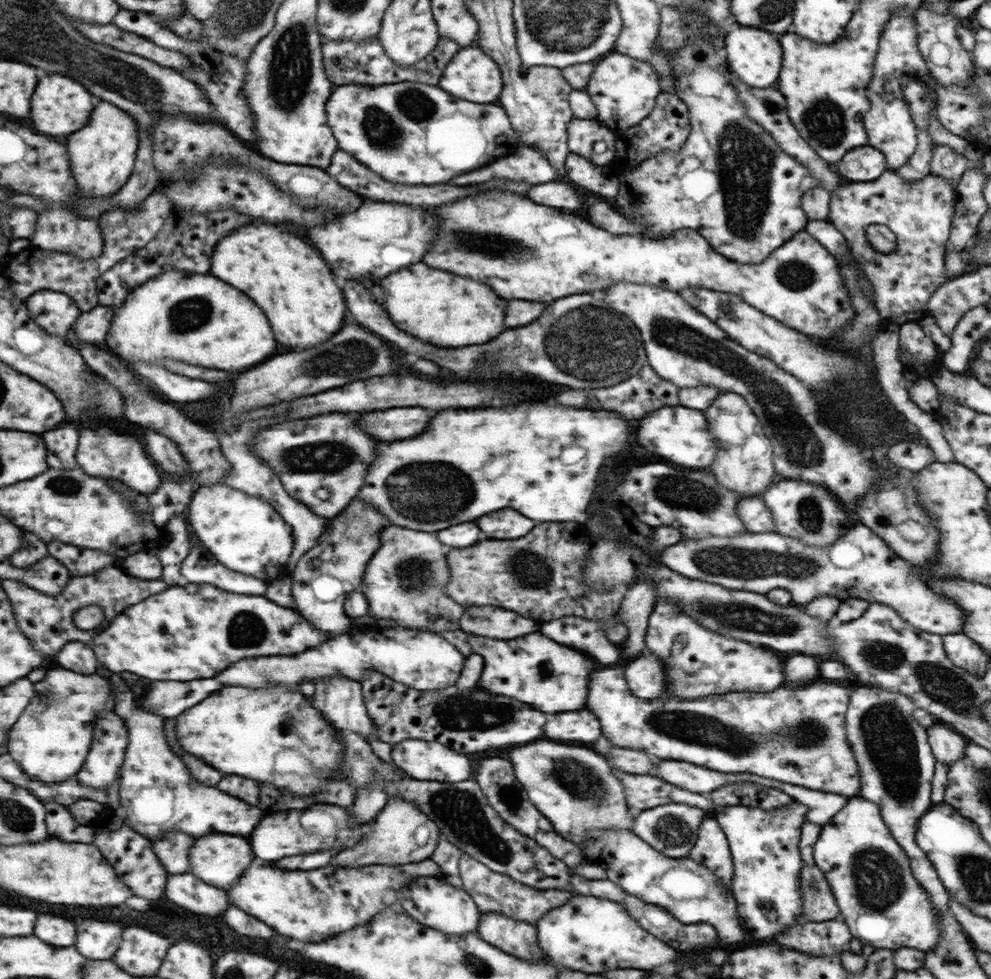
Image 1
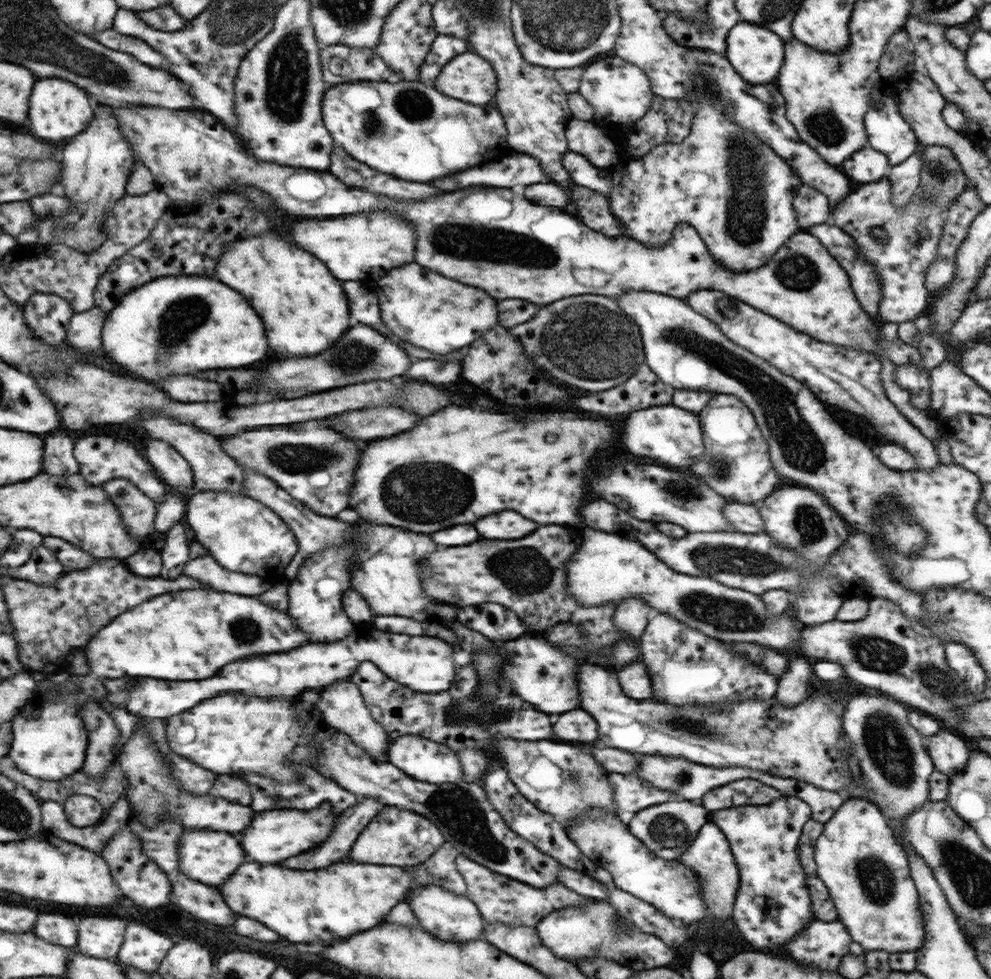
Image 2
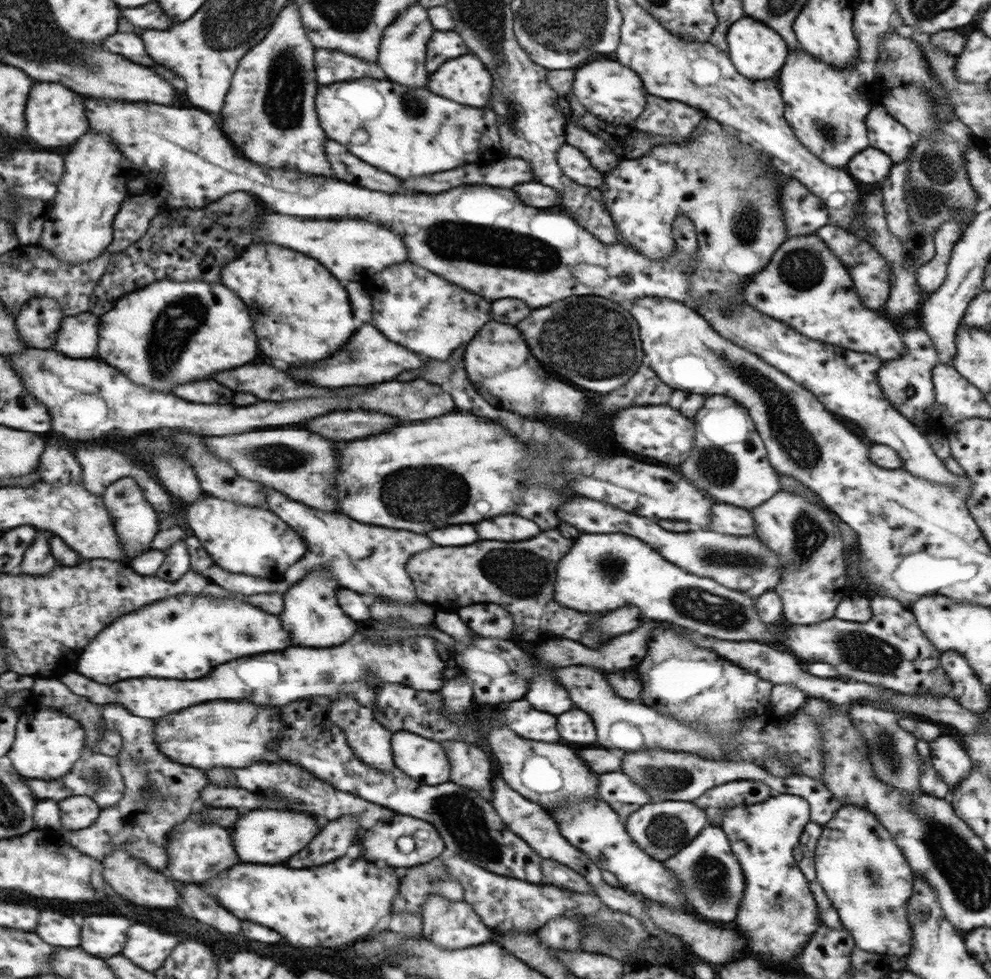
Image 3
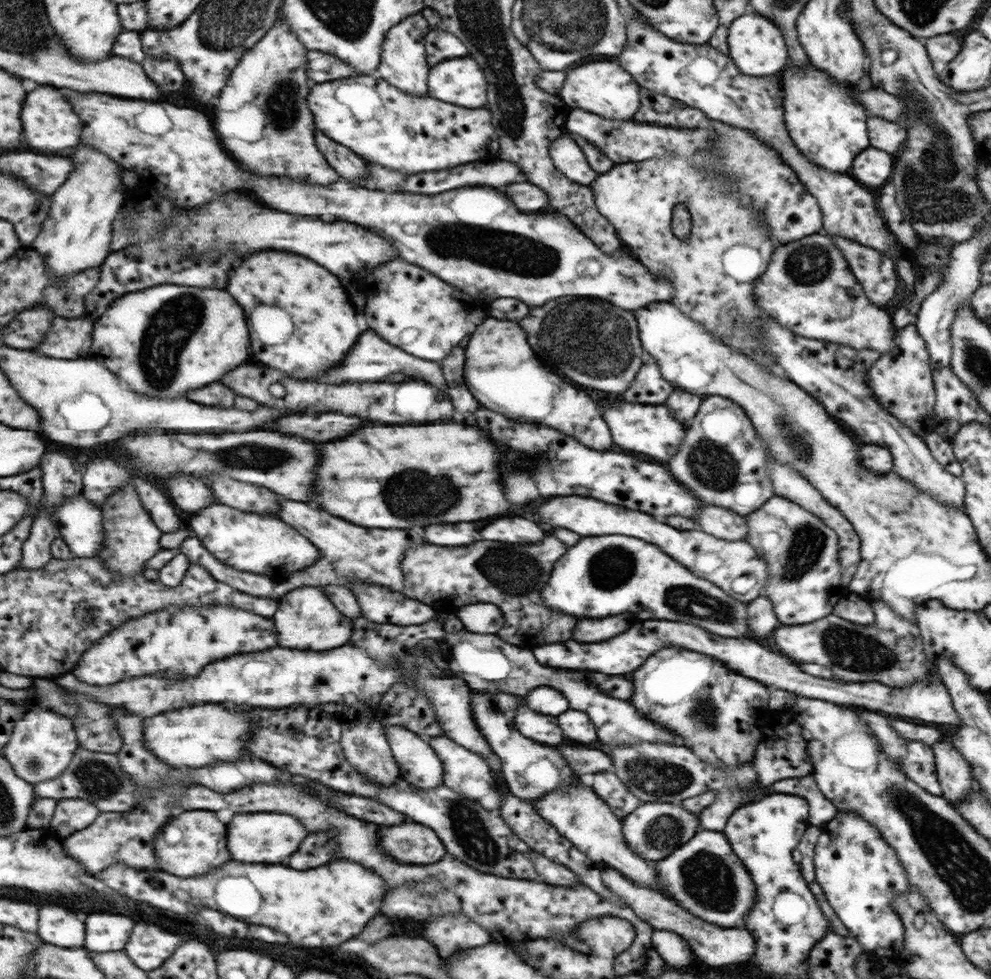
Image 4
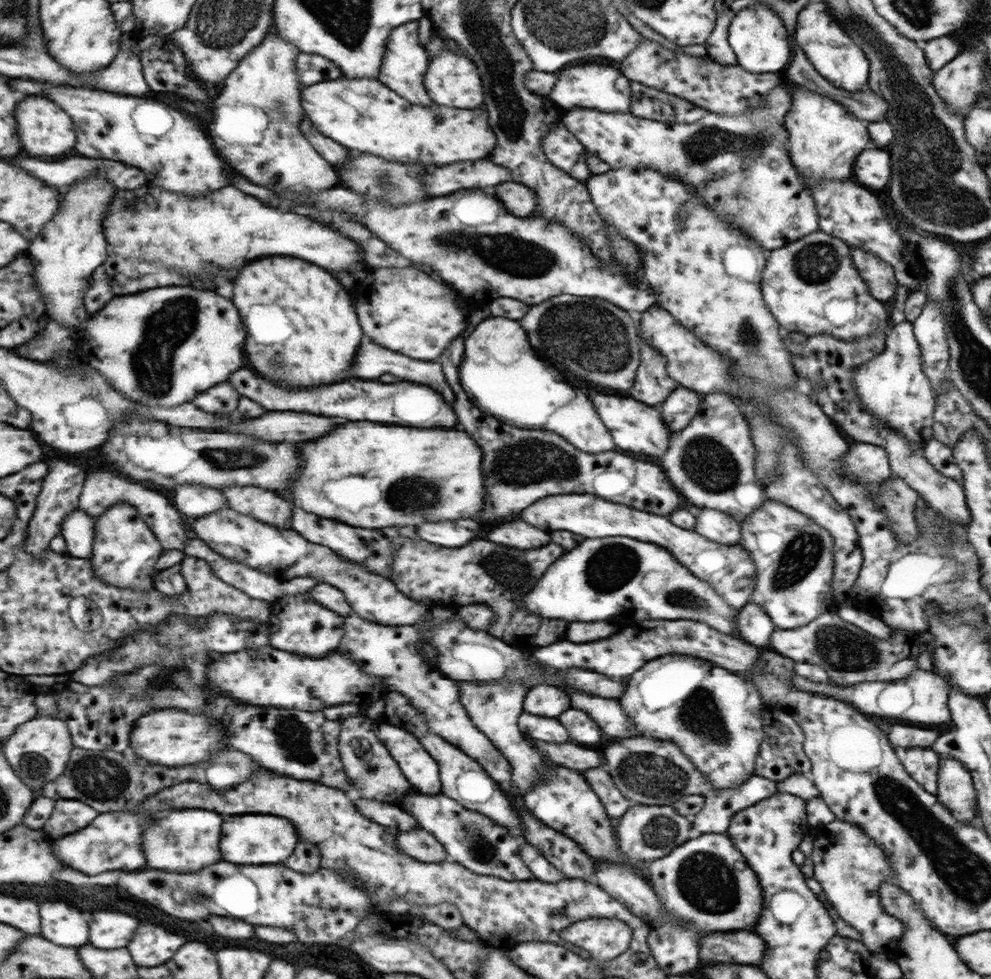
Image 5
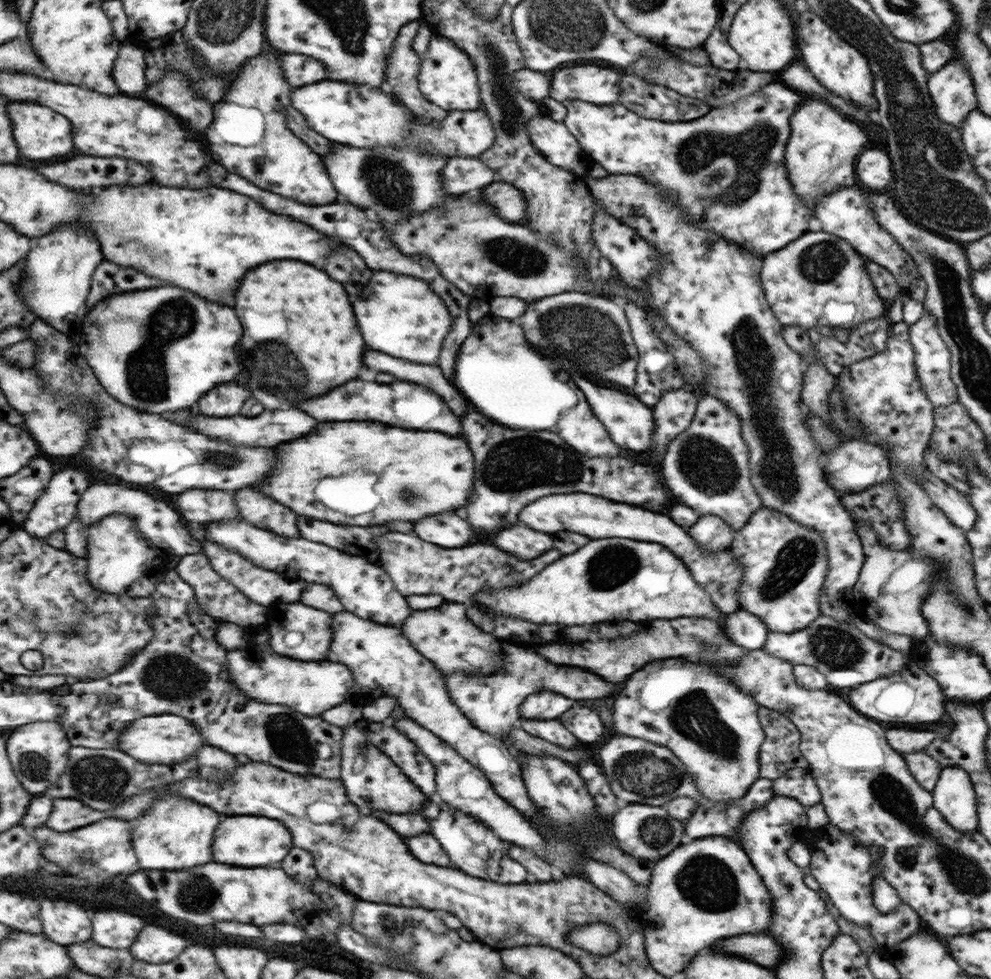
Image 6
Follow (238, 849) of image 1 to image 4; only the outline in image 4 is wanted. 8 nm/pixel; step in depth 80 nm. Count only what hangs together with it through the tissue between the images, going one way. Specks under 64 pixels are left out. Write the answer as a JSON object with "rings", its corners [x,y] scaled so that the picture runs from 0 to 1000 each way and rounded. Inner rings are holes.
{"rings":[[[185,829],[169,840],[171,844],[178,844],[185,850],[185,856],[178,862],[171,862],[169,856],[164,856],[164,850],[158,852],[155,859],[156,872],[159,876],[160,890],[175,891],[177,895],[193,897],[205,895],[213,891],[215,887],[227,883],[233,878],[233,872],[229,868],[229,846],[219,836],[217,829]]]}

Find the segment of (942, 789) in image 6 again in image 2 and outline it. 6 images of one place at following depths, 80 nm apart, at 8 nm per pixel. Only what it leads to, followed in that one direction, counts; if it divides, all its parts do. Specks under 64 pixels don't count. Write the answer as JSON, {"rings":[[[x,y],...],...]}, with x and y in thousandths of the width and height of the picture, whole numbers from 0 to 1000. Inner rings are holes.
{"rings":[[[948,745],[932,755],[933,765],[943,787],[962,793],[973,787],[978,775],[977,756],[969,749],[959,749]]]}

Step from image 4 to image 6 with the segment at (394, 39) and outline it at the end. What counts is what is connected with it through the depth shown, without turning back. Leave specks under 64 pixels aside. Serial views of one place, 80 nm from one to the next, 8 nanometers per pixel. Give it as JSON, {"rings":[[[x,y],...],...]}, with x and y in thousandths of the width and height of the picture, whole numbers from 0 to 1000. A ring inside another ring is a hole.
{"rings":[[[421,18],[409,25],[404,29],[401,40],[398,41],[397,49],[397,65],[393,65],[393,82],[387,82],[387,86],[396,90],[399,98],[404,104],[411,109],[420,118],[420,123],[425,125],[425,128],[433,128],[441,130],[443,125],[448,123],[450,113],[443,110],[440,106],[429,102],[423,91],[423,72],[424,72],[424,56],[417,53],[416,41],[424,31],[424,19]]]}

